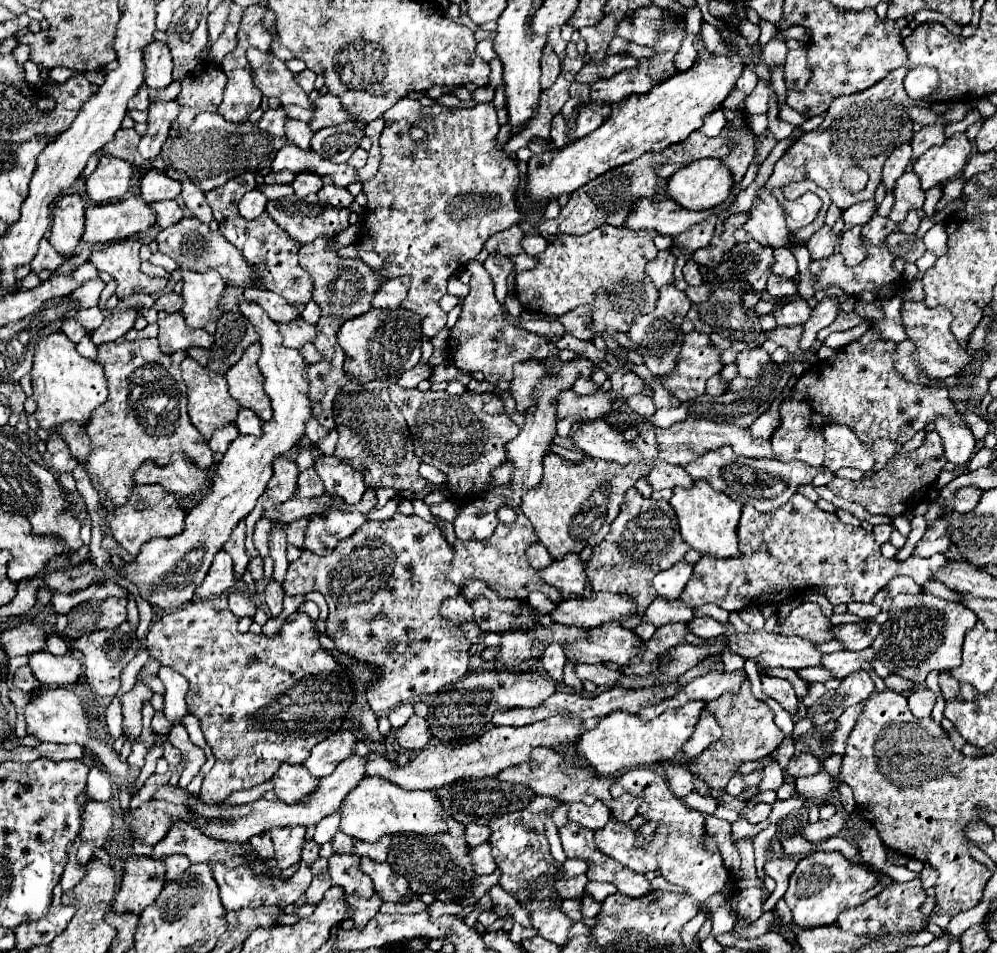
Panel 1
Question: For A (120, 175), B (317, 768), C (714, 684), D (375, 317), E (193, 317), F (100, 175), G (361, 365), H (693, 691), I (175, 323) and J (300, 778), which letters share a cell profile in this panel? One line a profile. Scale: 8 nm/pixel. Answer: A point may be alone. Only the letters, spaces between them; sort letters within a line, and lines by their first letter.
A F
B
C H
D G
E
I
J

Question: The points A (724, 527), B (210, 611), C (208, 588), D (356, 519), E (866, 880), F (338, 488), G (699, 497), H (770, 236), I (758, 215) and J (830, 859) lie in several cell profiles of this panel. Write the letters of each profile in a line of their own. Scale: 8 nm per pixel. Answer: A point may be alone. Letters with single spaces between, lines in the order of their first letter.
A G
B
C
D
E J
F
H I

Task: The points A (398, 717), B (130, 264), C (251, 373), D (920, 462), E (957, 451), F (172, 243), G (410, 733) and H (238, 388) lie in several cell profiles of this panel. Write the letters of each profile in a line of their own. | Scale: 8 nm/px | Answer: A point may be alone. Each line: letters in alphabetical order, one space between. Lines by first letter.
A
B
C H
D
E
F
G

